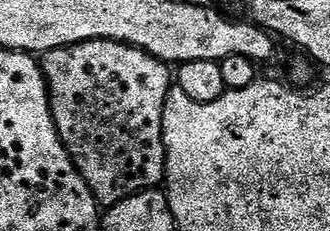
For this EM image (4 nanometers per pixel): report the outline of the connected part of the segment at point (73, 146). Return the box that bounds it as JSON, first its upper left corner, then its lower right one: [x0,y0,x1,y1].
[40,41,172,207]

